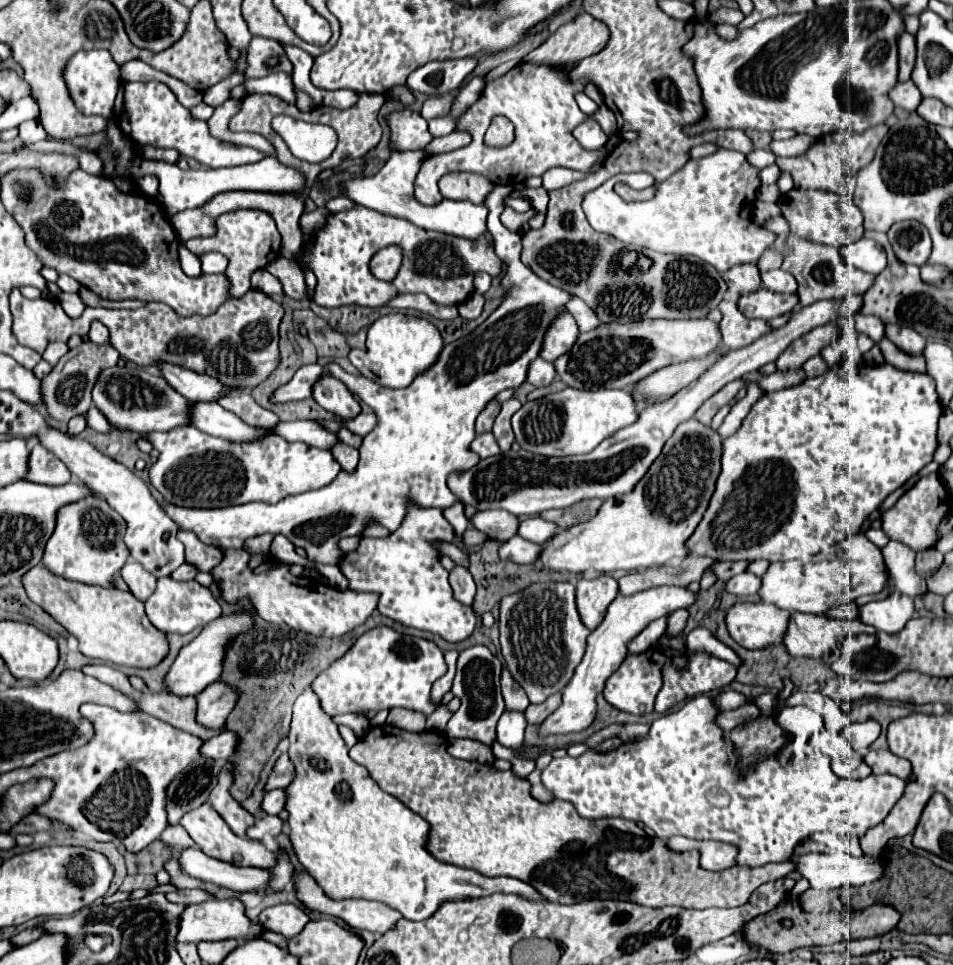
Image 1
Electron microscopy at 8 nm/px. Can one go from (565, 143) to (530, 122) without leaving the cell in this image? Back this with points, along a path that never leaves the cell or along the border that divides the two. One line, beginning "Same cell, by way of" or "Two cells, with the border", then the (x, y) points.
Same cell, by way of (561, 144)

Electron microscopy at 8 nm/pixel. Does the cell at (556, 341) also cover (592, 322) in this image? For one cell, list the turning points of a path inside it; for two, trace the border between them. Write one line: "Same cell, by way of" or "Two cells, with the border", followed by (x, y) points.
Two cells, with the border (567, 311), (576, 320), (576, 323), (578, 324), (581, 333)

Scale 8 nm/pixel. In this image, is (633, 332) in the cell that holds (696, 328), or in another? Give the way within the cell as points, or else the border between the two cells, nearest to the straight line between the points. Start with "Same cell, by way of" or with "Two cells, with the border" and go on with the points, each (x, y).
Same cell, by way of (665, 330)

